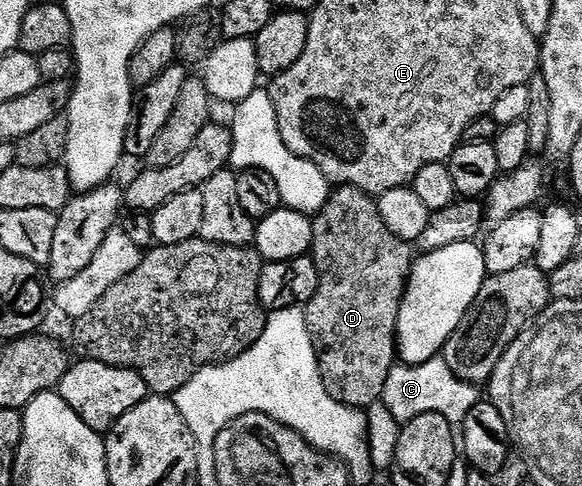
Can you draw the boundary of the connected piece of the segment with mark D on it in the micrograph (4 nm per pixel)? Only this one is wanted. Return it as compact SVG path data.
M337 186L330 191L327 202L312 217L313 246L311 255L321 274L321 281L303 311L313 349L317 355L319 370L327 393L337 403L368 410L381 400L387 386L387 374L391 374L398 359L397 323L399 306L409 285L409 272L413 269L415 248L403 238L395 238L387 230L387 222L377 209L377 202L369 193L348 186Z

